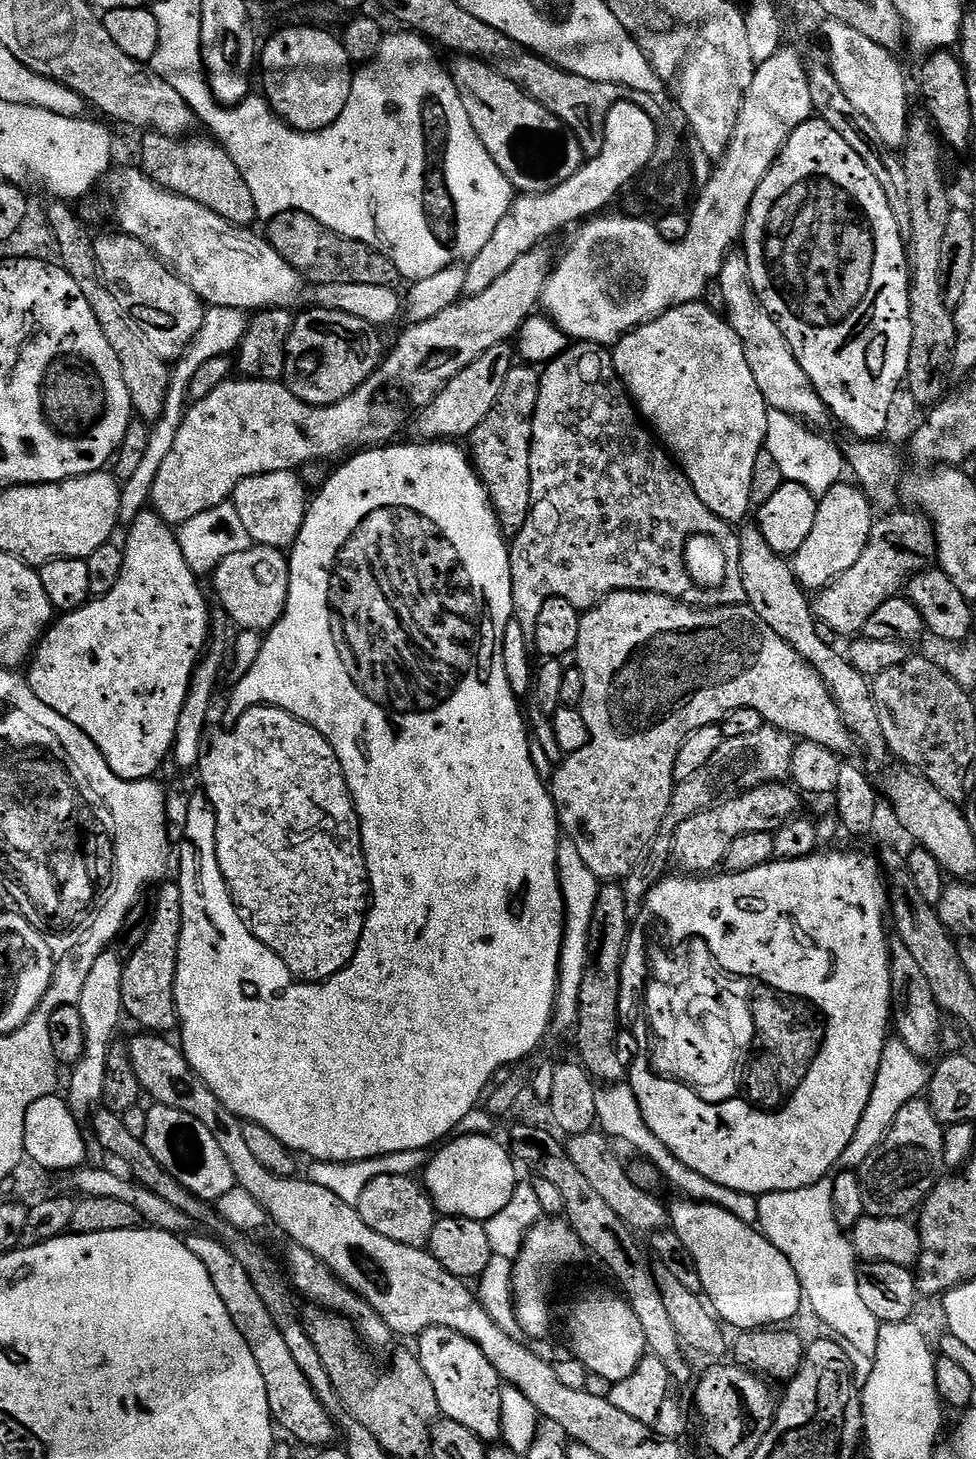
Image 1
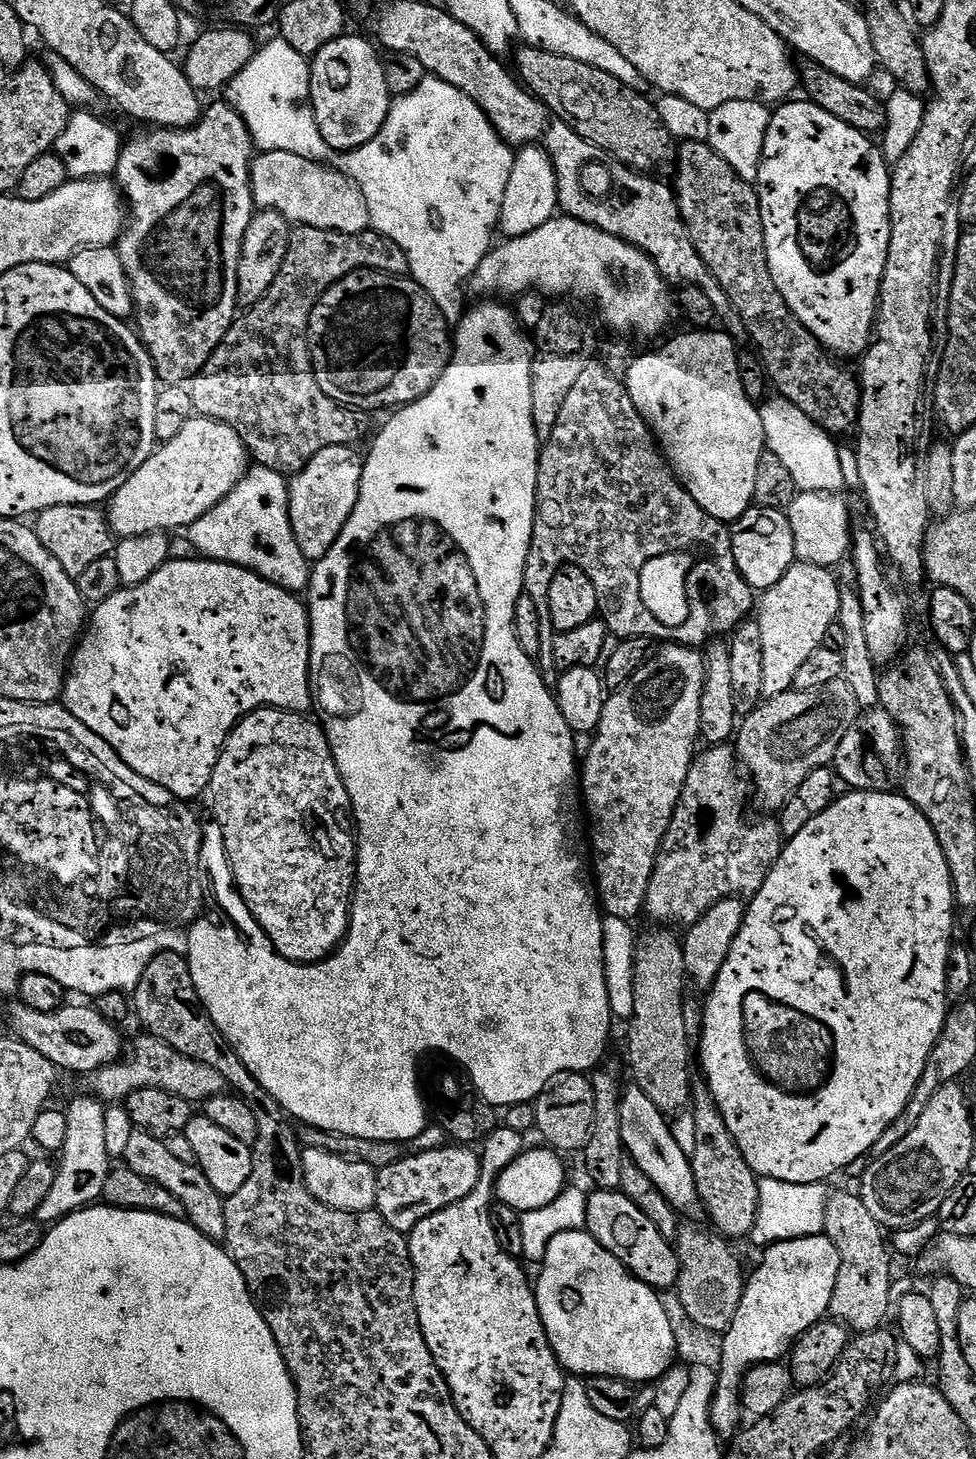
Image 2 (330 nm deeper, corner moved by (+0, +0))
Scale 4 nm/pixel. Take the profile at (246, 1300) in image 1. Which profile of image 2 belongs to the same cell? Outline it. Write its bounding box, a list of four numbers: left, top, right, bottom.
[122,1130,226,1242]

